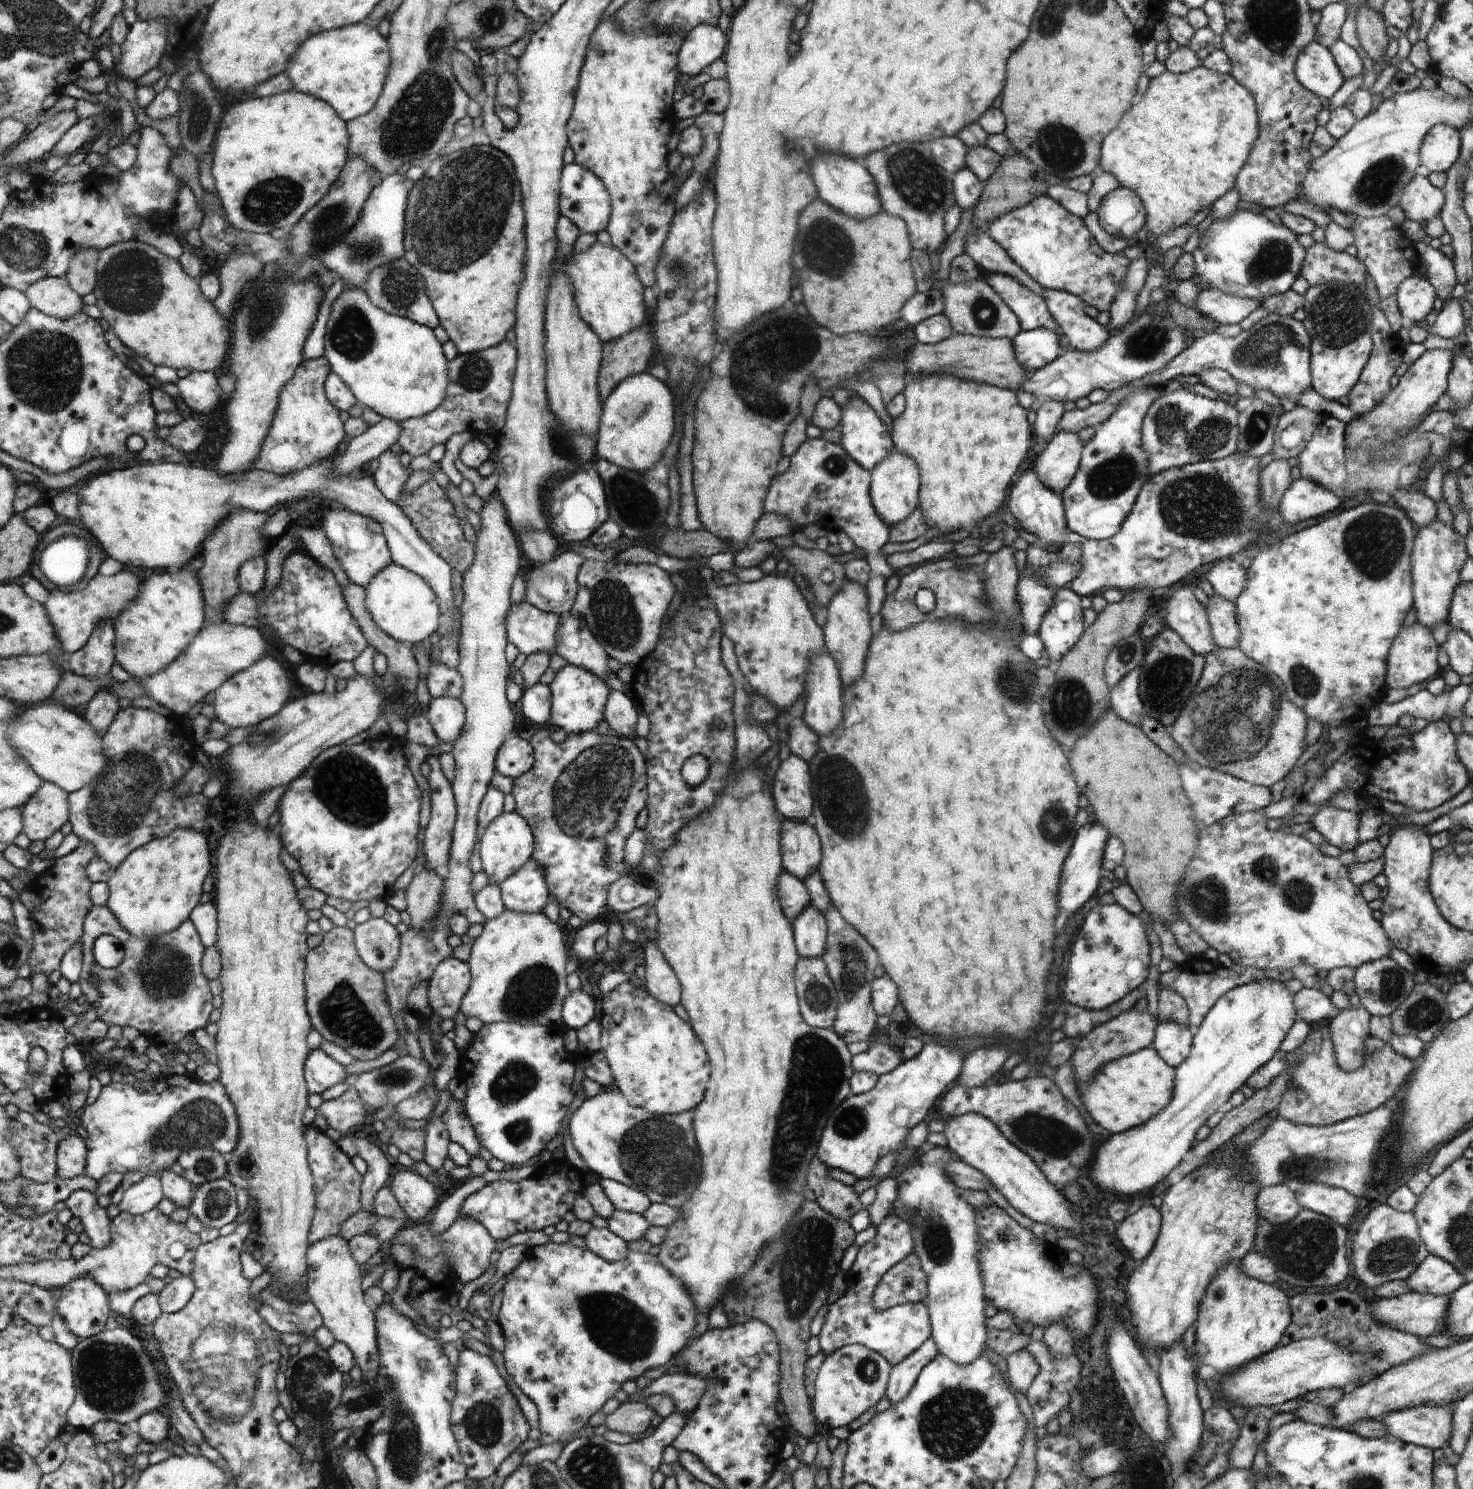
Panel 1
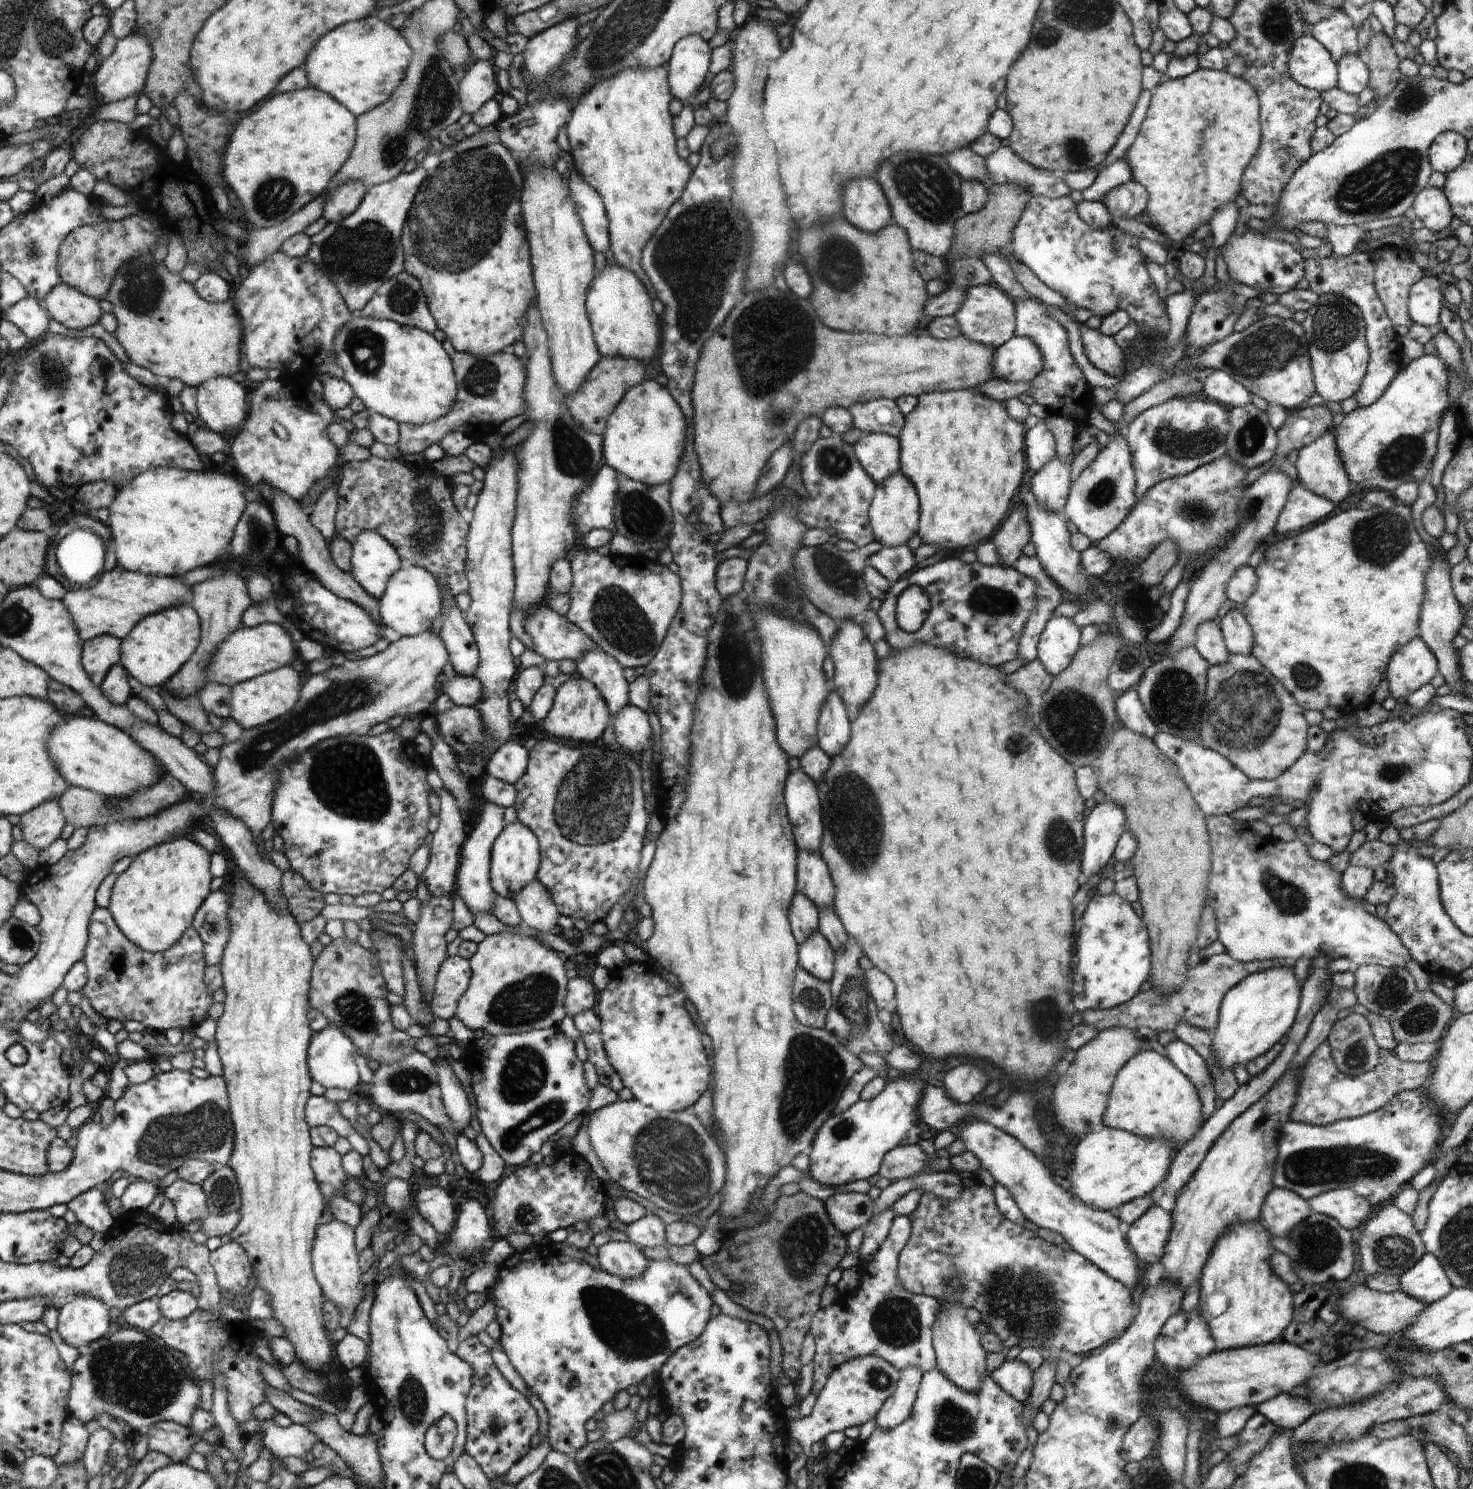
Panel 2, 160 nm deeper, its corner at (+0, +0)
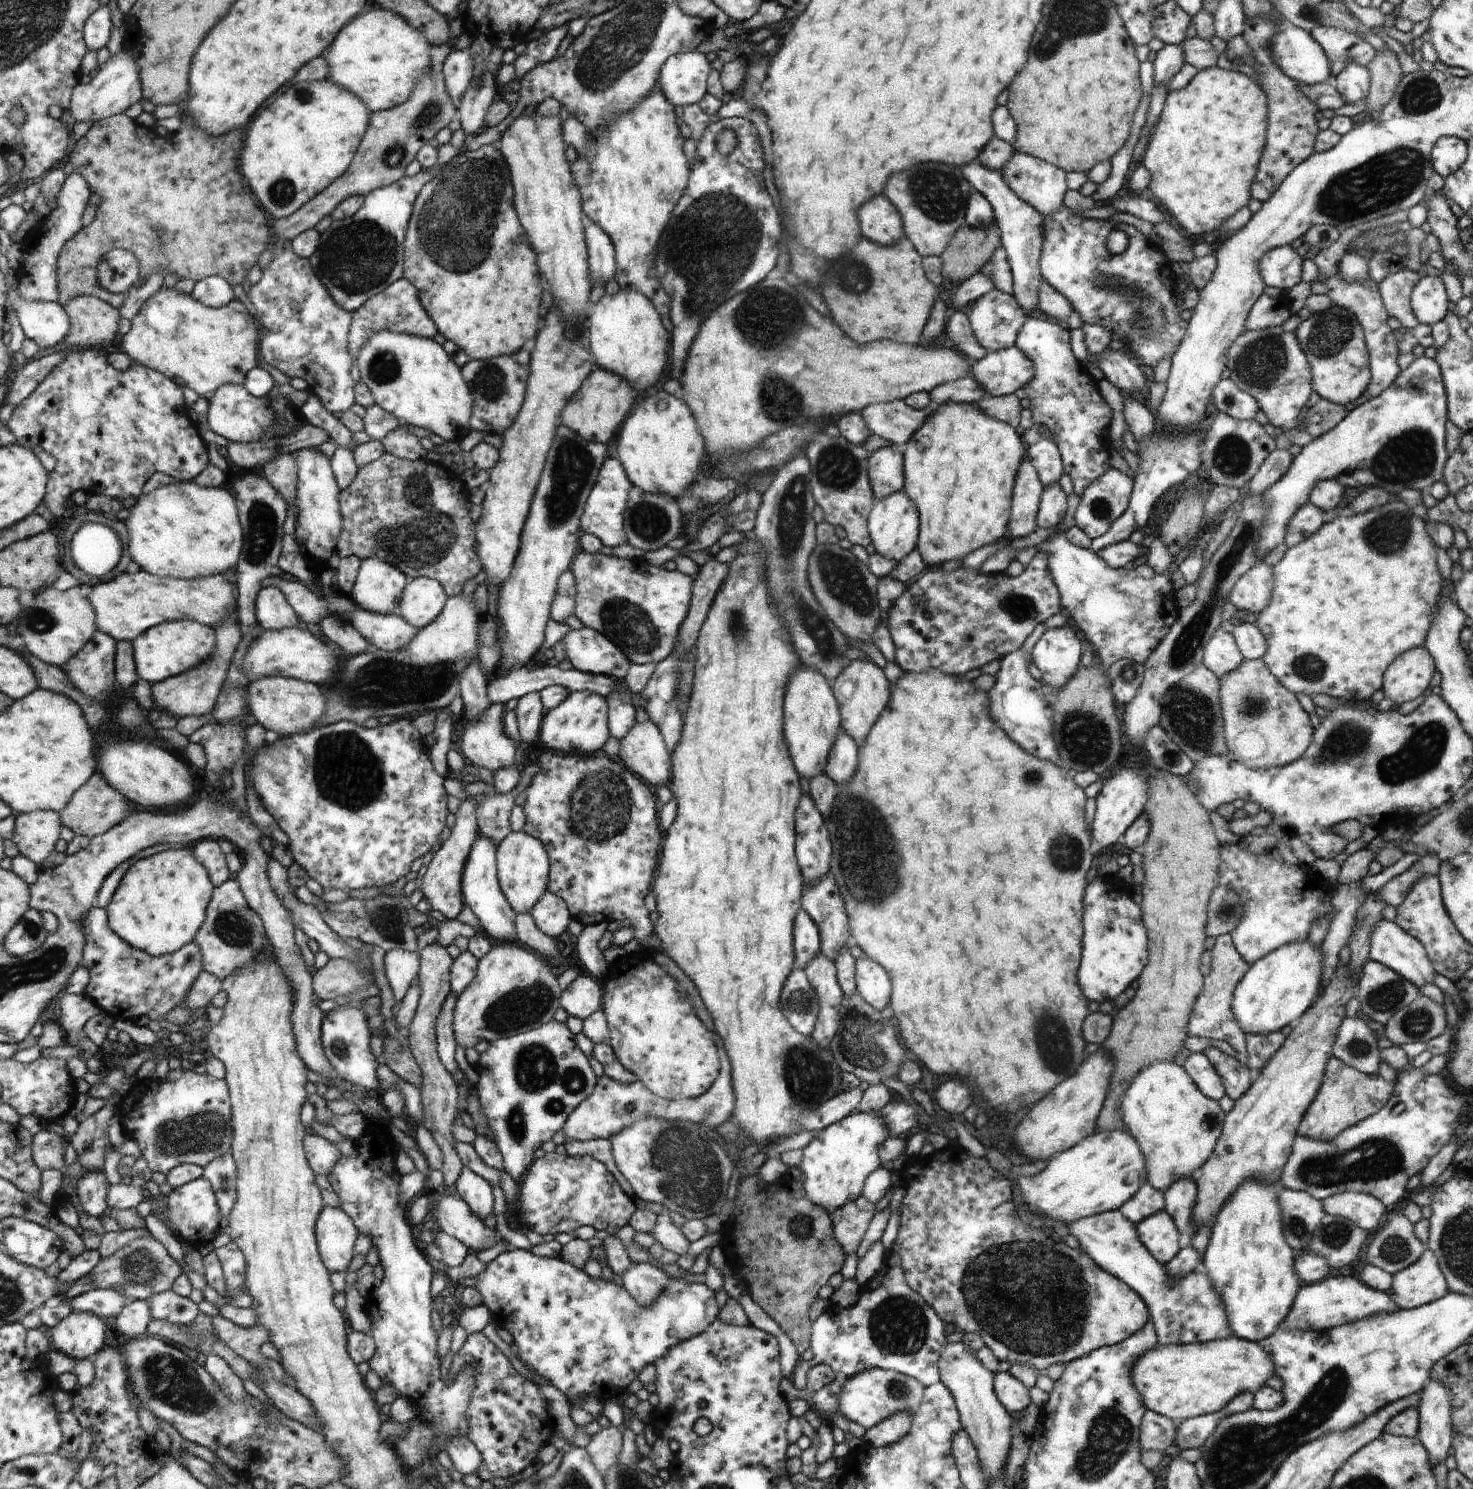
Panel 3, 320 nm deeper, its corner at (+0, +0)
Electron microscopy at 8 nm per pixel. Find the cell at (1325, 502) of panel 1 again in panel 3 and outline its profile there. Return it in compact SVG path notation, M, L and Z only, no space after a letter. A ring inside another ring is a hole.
M1309 500L1294 514L1287 524L1285 543L1288 547L1296 546L1321 529L1325 523L1322 511Z

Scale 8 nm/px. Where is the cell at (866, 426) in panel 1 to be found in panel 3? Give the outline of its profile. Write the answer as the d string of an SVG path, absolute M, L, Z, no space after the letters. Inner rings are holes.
M884 447L870 454L869 481L873 495L882 500L904 491L905 469L902 447Z

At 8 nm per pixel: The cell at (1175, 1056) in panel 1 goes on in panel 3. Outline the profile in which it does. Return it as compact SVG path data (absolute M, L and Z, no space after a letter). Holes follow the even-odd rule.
M1204 1053L1190 1054L1183 1067L1202 1094L1217 1103L1225 1095L1222 1079Z

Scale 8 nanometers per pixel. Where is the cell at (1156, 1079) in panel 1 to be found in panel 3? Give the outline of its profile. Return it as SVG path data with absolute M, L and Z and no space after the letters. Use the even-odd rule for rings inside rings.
M1175 1062L1152 1063L1135 1076L1124 1094L1121 1100L1121 1115L1144 1155L1147 1182L1155 1189L1165 1191L1178 1179L1195 1180L1199 1168L1210 1158L1214 1150L1227 1113L1220 1109L1215 1100L1202 1094L1188 1076L1186 1069L1176 1065Z

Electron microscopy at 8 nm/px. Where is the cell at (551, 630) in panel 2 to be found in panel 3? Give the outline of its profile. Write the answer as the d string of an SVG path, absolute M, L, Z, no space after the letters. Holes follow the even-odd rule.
M572 629L562 639L566 656L575 669L624 680L631 660L608 637L594 629Z

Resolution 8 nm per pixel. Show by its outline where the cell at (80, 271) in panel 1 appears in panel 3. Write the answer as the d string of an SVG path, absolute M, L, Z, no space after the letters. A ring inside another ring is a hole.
M125 114L92 124L90 132L77 140L72 148L70 162L87 178L94 193L102 195L103 203L97 209L93 223L84 227L65 246L59 260L59 287L62 299L77 299L84 295L101 298L116 308L122 308L131 293L113 293L101 283L101 262L111 250L131 250L140 258L143 271L141 280L150 274L174 274L179 279L194 282L209 276L221 276L233 286L241 284L248 270L256 264L260 252L270 240L270 228L266 214L260 210L250 190L244 188L242 174L238 170L240 150L249 134L248 128L230 131L214 137L206 135L195 124L195 118L182 117L178 131L165 136L154 134L150 127L142 126Z

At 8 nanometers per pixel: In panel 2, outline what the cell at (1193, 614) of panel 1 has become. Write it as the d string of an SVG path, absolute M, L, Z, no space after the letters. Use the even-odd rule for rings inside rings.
M1215 621L1205 622L1198 627L1195 647L1210 665L1224 664L1231 655L1220 625L1216 624Z

